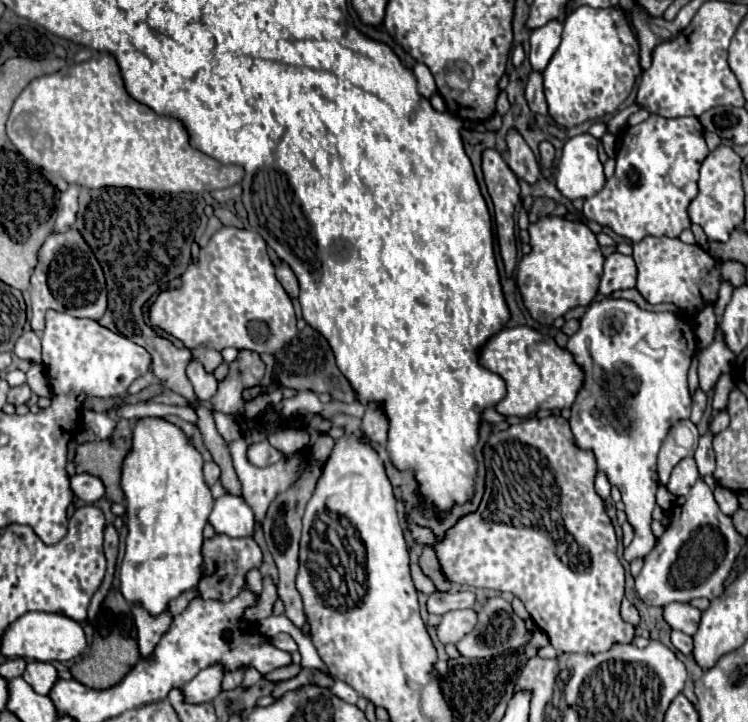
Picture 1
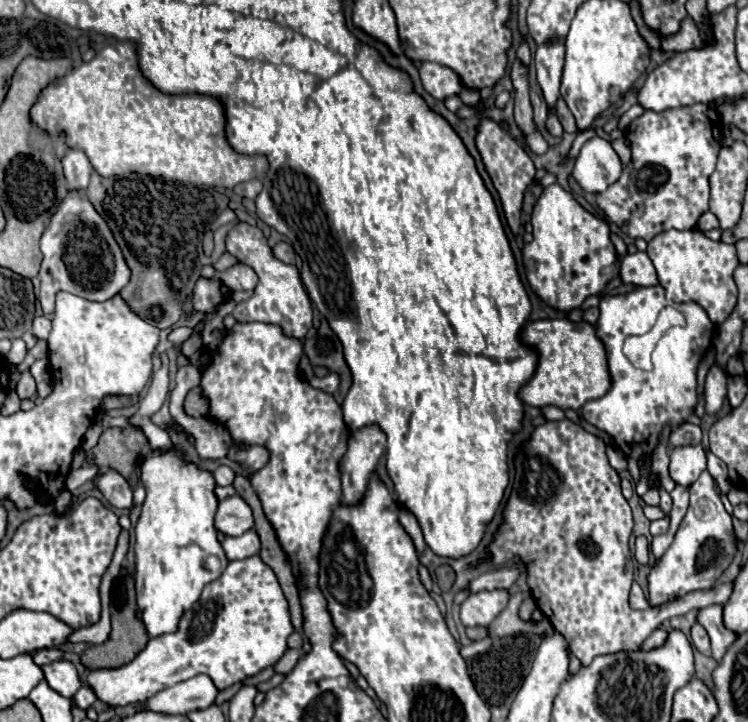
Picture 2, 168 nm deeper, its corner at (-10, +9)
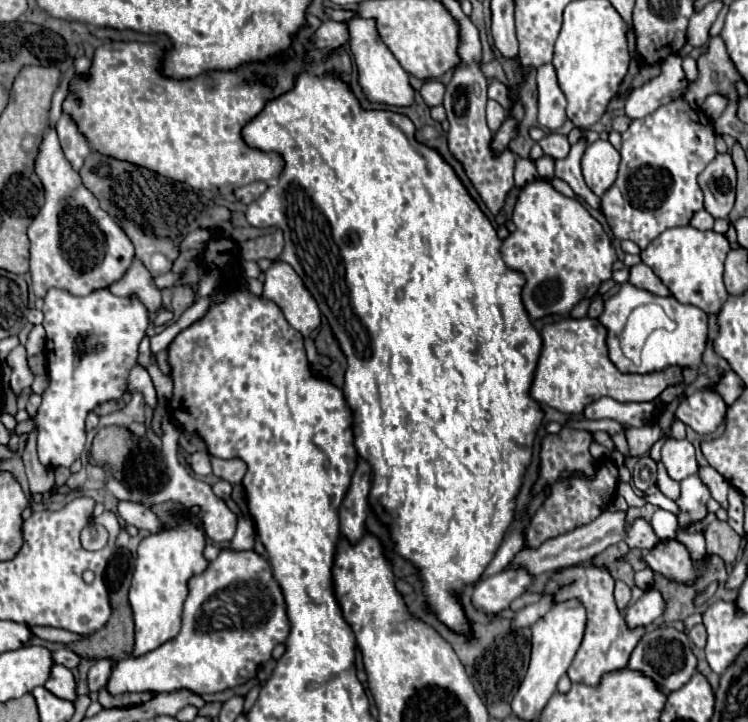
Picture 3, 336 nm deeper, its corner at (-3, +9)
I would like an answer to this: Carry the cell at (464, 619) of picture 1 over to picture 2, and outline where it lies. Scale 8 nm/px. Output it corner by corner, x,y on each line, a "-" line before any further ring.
508,589
474,593
460,605
460,619
466,627
490,625
508,605
508,599
510,599

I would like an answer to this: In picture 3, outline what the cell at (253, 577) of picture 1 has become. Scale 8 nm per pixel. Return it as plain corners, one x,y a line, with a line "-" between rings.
193,453
189,459
189,467
193,473
197,475
209,475
211,473
211,463
209,463
209,455
207,453

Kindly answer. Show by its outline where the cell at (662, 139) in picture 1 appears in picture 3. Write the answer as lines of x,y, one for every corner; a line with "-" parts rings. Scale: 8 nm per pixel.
677,99
665,107
659,107
653,115
633,119
629,129
623,133
623,147
619,153
619,175
601,197
601,213
617,239
631,239
641,249
645,249
661,231
689,225
693,213
703,209
703,191
697,185
697,175
715,159
717,151
713,123
701,109
695,111
685,99

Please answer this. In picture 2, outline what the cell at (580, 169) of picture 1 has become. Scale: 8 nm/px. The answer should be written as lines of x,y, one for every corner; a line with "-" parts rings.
592,137
584,143
572,171
580,187
590,193
602,193
620,177
620,173
622,161
618,153
612,149
610,141
600,137

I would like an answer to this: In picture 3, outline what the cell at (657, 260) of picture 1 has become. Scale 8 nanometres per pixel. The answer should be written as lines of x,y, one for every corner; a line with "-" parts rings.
691,225
675,227
663,231
655,237
647,249
641,251
641,261
653,269
653,273
663,281
671,295
681,303
691,303
705,313
719,313
729,293
723,285
723,267
729,253
729,241
725,235
715,231
697,231

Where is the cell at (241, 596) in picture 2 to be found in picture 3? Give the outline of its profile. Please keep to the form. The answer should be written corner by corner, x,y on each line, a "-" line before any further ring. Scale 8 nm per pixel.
221,549
205,573
189,579
189,597
185,599
179,635
145,655
117,661
111,669
107,691
111,695
175,689
191,689
199,695
219,693
253,679
259,665
271,659
271,651
287,635
285,601
267,559
255,551
235,553

